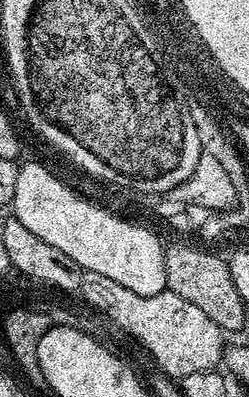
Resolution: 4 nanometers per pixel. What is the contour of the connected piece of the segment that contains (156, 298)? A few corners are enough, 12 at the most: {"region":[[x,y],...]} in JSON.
{"region":[[83,271],[82,302],[172,380],[216,370],[224,332],[165,290],[141,297]]}

